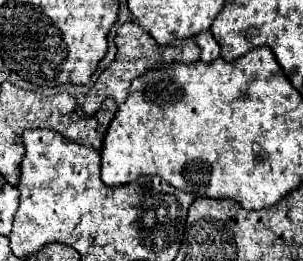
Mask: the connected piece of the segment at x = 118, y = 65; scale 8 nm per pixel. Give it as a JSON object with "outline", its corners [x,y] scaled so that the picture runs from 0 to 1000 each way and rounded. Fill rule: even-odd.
{"outline":[[[416,84],[409,100],[389,107],[389,138],[383,138],[383,176],[389,176],[389,199],[383,199],[383,222],[376,238],[363,245],[356,268],[343,268],[330,284],[330,299],[317,307],[317,322],[290,345],[284,360],[284,383],[277,383],[277,437],[284,444],[310,444],[317,421],[330,421],[337,391],[350,375],[370,375],[383,383],[383,398],[403,398],[422,368],[422,337],[429,337],[429,314],[455,291],[469,291],[475,276],[528,253],[528,245],[568,245],[568,238],[594,238],[594,245],[640,245],[660,230],[660,184],[647,169],[640,146],[620,146],[620,153],[574,153],[568,169],[554,176],[528,176],[469,100],[455,100],[449,84]]]}

